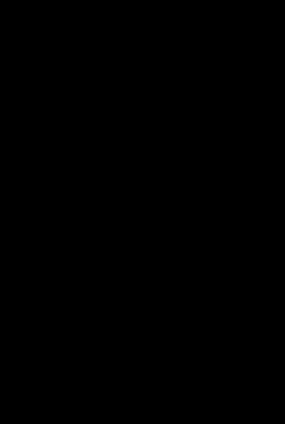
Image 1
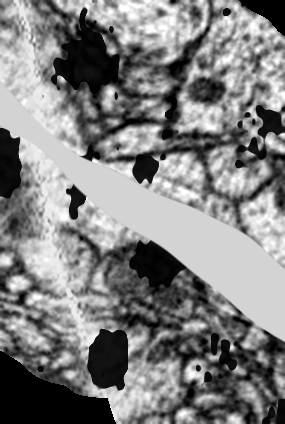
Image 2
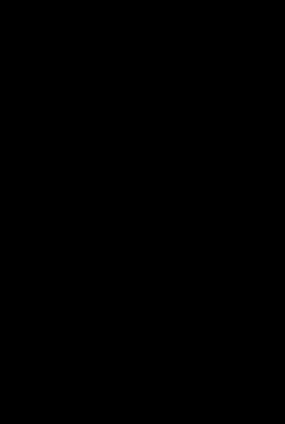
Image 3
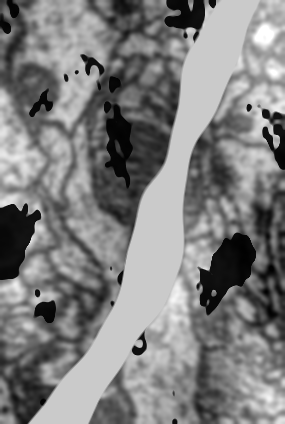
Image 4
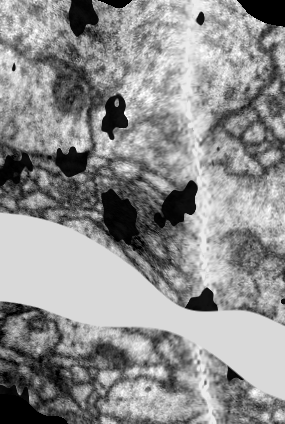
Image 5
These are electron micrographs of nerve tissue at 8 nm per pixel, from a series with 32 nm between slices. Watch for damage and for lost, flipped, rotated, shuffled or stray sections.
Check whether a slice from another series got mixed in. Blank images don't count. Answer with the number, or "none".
none

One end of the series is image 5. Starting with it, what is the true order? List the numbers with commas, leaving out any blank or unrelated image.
5, 4, 2

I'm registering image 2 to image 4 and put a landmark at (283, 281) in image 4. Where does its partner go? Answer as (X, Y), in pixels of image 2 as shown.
(4, 306)

